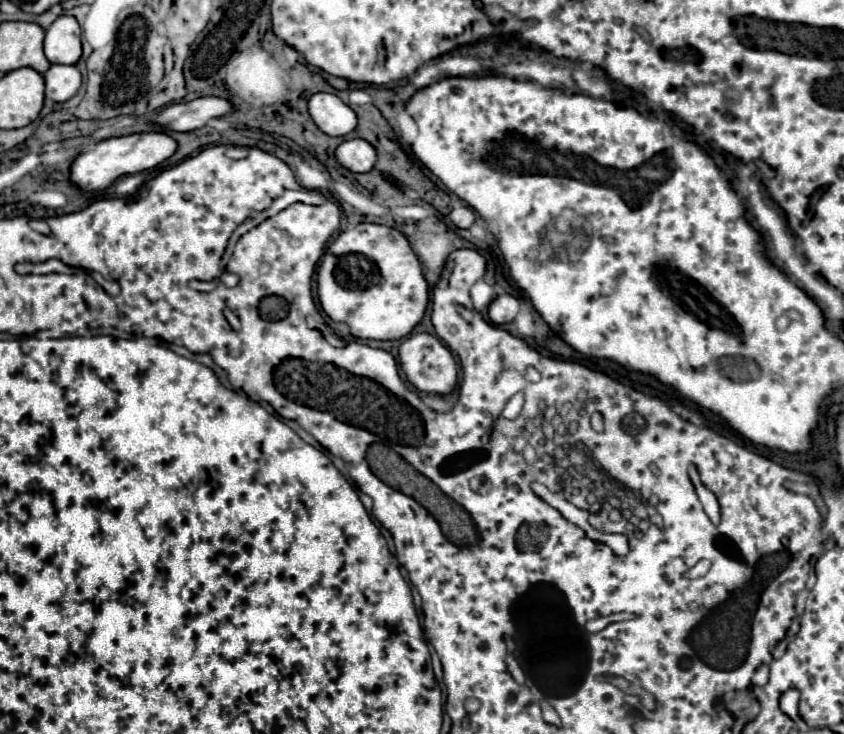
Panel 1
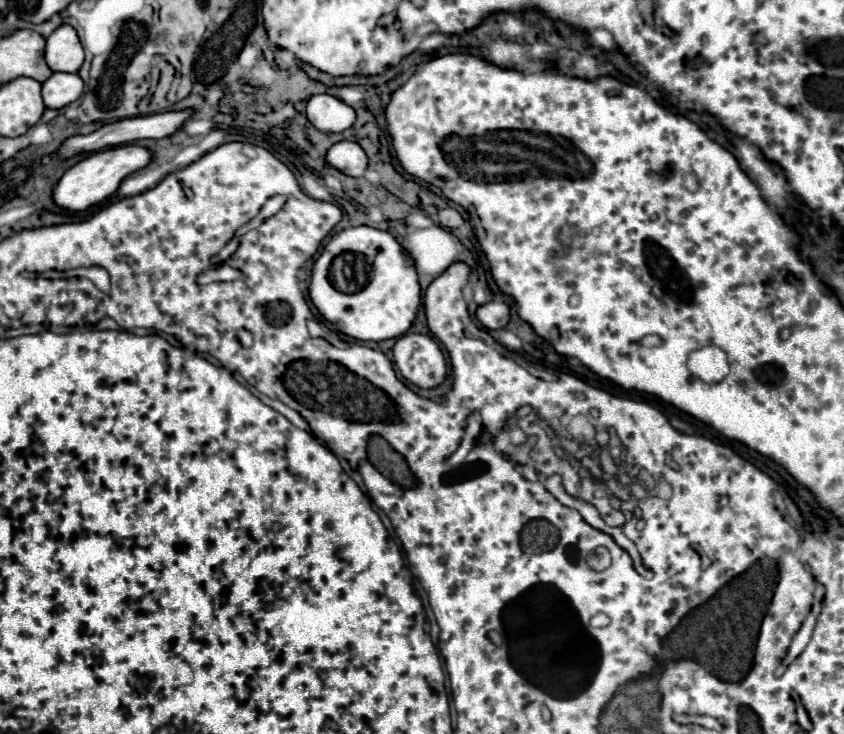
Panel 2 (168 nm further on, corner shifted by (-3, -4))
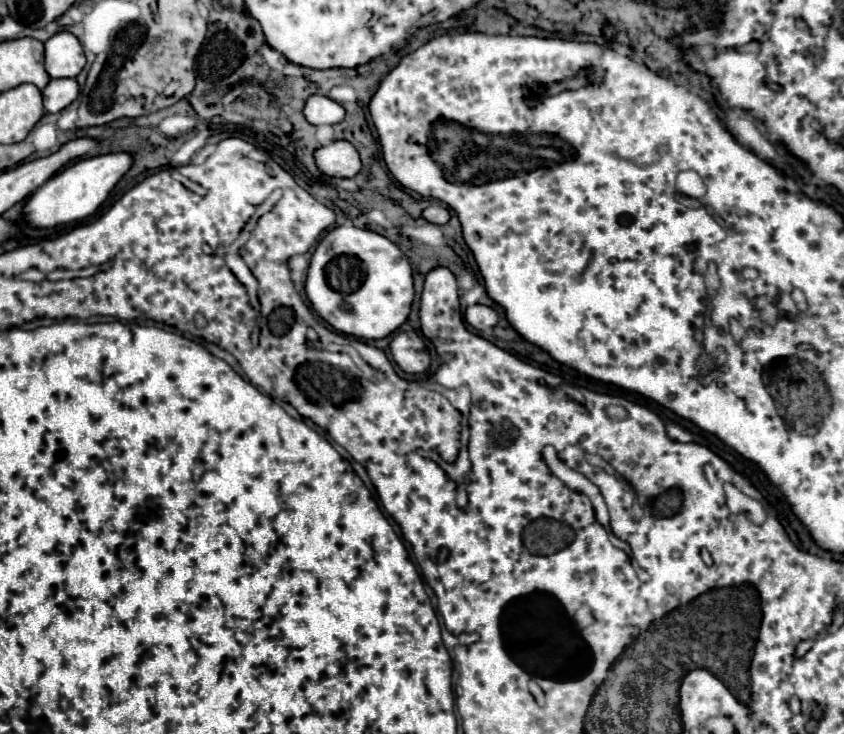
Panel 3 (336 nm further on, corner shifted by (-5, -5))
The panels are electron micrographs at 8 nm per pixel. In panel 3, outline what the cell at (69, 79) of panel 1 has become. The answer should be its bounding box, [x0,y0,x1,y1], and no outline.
[42,78,78,114]

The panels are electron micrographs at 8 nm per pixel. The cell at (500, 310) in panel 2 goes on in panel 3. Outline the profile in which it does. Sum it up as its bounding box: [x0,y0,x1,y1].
[464,304,498,330]

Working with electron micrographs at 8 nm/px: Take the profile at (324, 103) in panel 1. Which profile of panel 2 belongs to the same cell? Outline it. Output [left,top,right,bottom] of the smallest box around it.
[306,95,356,133]

